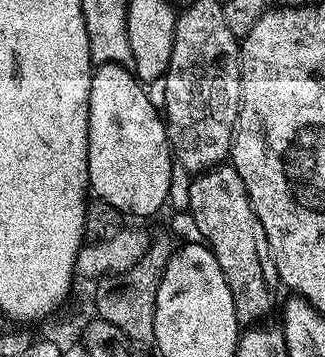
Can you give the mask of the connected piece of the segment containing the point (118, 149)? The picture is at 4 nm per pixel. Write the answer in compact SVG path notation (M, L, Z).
M125 65L97 66L90 79L88 127L88 175L93 196L112 203L127 218L150 217L161 211L174 169L166 122L149 102L143 83Z

